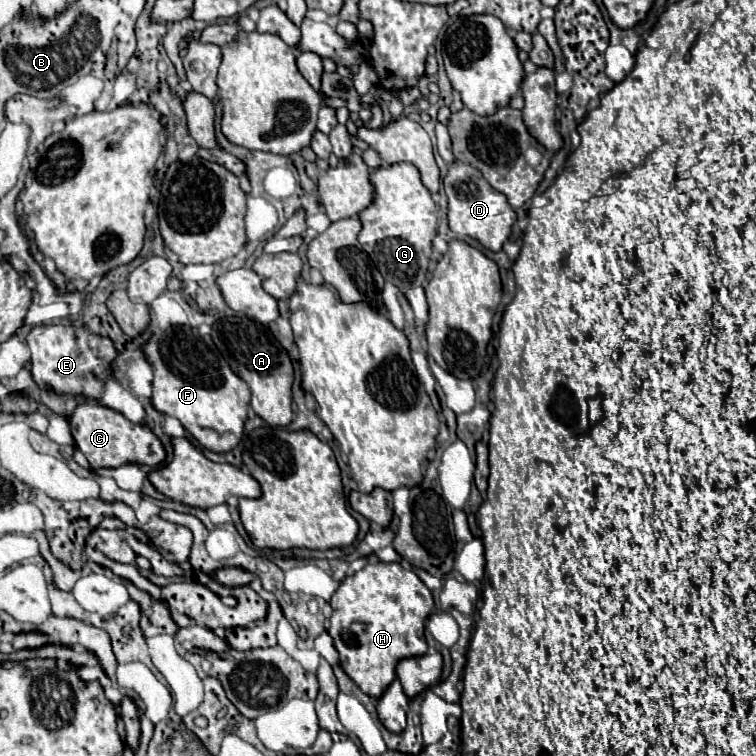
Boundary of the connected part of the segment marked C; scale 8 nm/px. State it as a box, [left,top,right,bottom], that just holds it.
[68,403,166,471]

